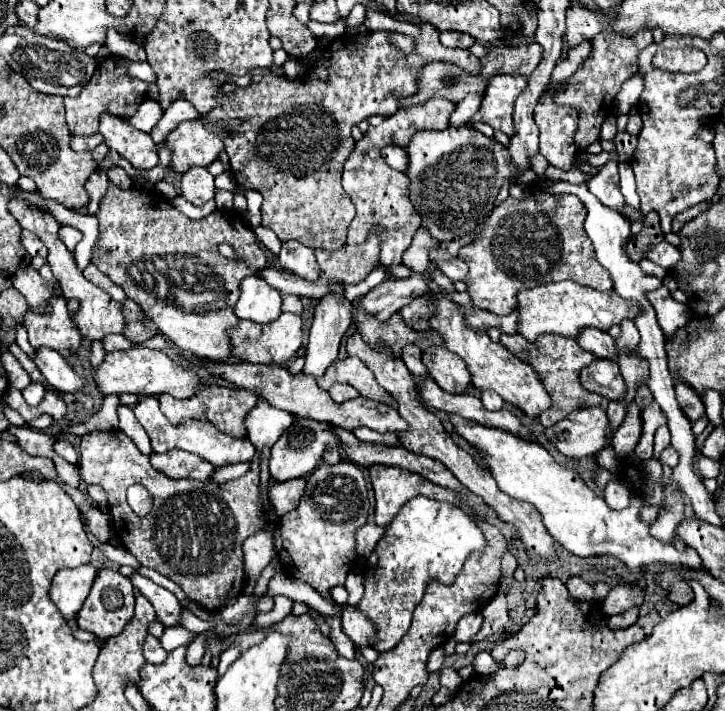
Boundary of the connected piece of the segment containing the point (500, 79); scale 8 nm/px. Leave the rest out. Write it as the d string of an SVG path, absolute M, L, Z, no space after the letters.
M495 75L489 79L487 91L483 95L481 107L477 115L471 119L471 123L487 123L493 129L503 131L505 135L513 135L513 105L519 93L525 89L527 79L525 77L511 77L511 75Z

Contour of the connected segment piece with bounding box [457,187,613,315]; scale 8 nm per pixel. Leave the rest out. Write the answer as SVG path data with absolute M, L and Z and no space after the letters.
M533 187L521 201L507 197L499 203L485 219L477 239L457 253L469 265L465 283L473 305L509 315L515 311L517 291L565 279L597 291L611 291L611 275L595 259L595 249L583 229L585 217L587 209L575 195L549 195Z

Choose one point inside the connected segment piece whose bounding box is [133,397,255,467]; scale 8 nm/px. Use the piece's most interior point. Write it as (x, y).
(198, 436)

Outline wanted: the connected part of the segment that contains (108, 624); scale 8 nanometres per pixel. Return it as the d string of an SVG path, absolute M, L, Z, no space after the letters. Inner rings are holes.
M103 569L97 573L91 593L85 599L81 611L77 613L77 625L79 625L79 629L95 633L99 639L115 637L115 635L119 635L119 631L123 631L123 627L131 619L133 601L135 601L135 597L133 597L133 585L131 585L129 577L123 577L119 571L113 571L113 569Z

